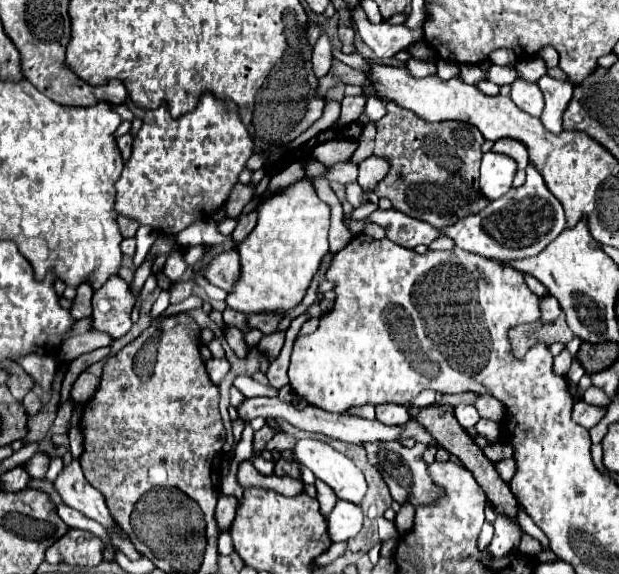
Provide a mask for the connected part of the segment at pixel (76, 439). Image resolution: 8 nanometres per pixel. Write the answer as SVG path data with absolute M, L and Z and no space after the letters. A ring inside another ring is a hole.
M73 426L68 434L69 451L73 458L79 458L84 451L83 435L79 426Z

